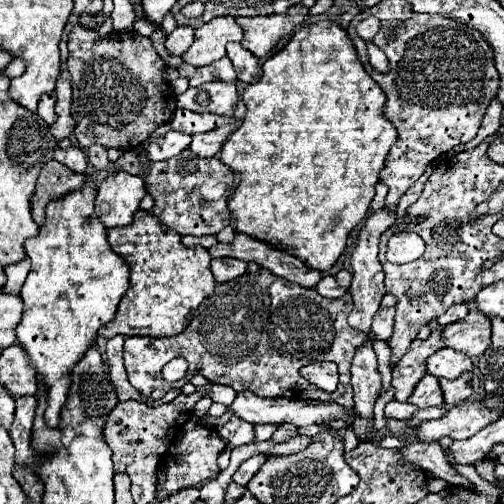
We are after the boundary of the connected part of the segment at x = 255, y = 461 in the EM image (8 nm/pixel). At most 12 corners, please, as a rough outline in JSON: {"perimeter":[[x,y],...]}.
{"perimeter":[[253,455],[235,471],[233,481],[245,485],[269,455]]}

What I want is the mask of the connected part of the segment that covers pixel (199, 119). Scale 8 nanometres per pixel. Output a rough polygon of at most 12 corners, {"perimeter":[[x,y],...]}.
{"perimeter":[[177,109],[173,131],[187,135],[207,133],[213,127],[231,125],[233,117],[199,115]]}

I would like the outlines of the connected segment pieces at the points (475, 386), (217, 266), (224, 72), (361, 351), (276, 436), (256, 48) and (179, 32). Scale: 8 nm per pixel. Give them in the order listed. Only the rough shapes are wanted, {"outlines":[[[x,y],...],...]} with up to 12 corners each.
{"outlines":[[[475,371],[457,379],[439,379],[447,405],[457,405],[481,391]],[[233,257],[211,261],[211,273],[219,283],[243,275],[245,261]],[[225,57],[197,69],[189,85],[209,81],[237,83],[233,63]],[[373,339],[357,347],[351,365],[353,409],[363,437],[373,427],[373,405],[381,391]],[[277,427],[271,441],[283,443],[299,435],[297,427]],[[297,5],[281,15],[237,17],[241,45],[265,57],[307,19]],[[177,27],[165,39],[171,55],[181,57],[193,43],[195,29]]]}

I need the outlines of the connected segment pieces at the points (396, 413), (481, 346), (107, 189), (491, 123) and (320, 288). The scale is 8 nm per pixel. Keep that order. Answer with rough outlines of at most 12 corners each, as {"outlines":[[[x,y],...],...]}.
{"outlines":[[[389,401],[385,417],[409,419],[417,411],[411,403]],[[471,311],[463,321],[443,327],[443,345],[483,355],[491,325]],[[111,173],[97,191],[105,227],[133,221],[145,195],[139,175]],[[489,105],[479,133],[469,143],[457,145],[453,153],[477,147],[501,127],[501,105]],[[333,275],[315,285],[315,291],[323,297],[337,299],[345,289],[337,285]]]}

